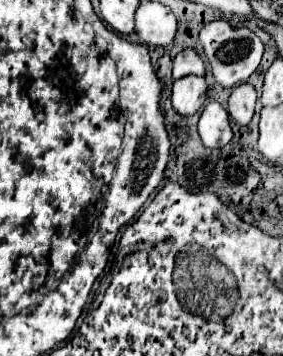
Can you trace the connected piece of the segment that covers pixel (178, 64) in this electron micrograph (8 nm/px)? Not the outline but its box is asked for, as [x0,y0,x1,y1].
[173,48,205,78]

